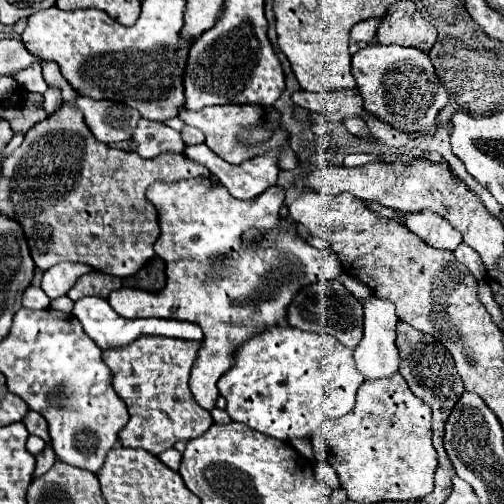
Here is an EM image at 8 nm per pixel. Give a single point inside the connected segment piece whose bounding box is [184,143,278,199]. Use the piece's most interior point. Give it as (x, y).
(245, 181)

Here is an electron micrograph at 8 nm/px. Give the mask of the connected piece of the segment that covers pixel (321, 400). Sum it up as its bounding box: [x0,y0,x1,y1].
[218,325,364,441]

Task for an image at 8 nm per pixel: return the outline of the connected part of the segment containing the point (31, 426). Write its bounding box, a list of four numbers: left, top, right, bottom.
[22,411,50,443]

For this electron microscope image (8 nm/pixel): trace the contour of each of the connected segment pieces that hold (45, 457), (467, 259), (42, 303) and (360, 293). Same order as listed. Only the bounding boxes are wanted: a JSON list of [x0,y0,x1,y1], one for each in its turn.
[[34,445,56,477],[454,243,486,279],[22,285,48,309],[340,273,372,299]]

